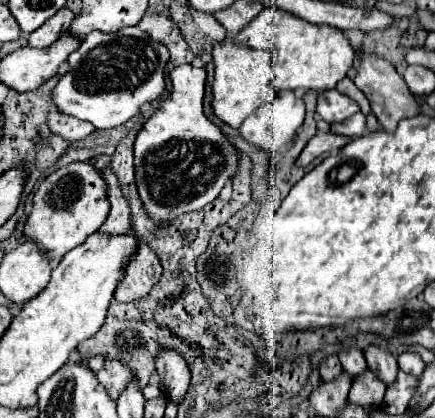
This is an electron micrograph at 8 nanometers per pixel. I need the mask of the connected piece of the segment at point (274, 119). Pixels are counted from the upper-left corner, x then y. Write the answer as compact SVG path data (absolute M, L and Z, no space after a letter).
M277 92L277 100L247 116L239 128L241 138L267 152L279 152L287 146L305 120L305 104L295 92Z

